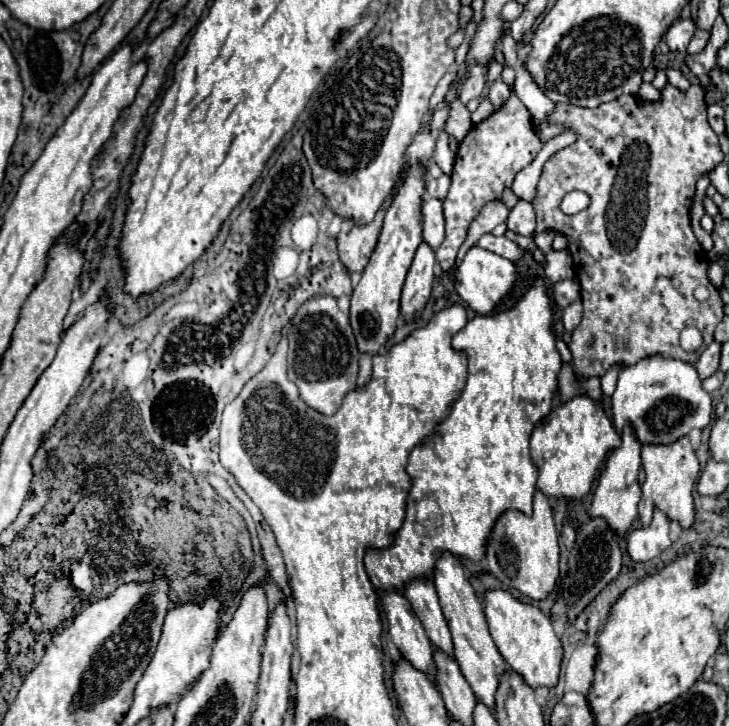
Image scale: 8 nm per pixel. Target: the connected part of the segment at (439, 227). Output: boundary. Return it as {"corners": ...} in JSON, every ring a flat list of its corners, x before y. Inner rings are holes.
{"corners":[[426,198,422,206,422,214,424,214,424,240,436,250,444,242,442,200]]}

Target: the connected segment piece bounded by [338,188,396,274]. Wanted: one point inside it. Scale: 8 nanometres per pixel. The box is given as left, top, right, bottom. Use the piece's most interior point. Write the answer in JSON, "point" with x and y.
{"point":[356,242]}

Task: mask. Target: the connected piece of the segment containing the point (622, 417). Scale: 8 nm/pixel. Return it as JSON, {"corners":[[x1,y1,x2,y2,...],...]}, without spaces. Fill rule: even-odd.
{"corners":[[650,356,640,360,638,364,624,366,618,376,616,390,612,394,612,420,618,432,622,432,626,422,632,422,634,432,640,442,652,442,652,444,670,444,670,440,678,440,678,436,688,434,692,428,706,428,712,416,712,398,702,388,702,380,698,380,696,368,692,364,664,358,664,356],[674,400,674,404,684,406,684,414,678,422,674,422,670,428,656,430,646,422,646,412,654,408,660,402]]}

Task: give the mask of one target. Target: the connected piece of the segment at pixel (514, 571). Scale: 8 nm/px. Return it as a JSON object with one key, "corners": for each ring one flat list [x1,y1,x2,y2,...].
{"corners":[[536,490,534,492,534,510,532,516,522,514,520,510,506,510,498,516,492,526,492,532,486,542,486,566,488,570,502,580,506,588,516,588,532,600,546,598,558,580,558,536,552,520,552,506,548,498]]}

